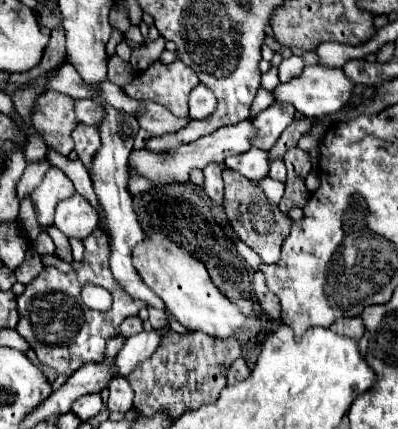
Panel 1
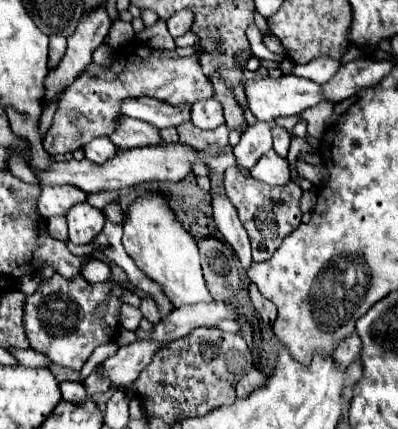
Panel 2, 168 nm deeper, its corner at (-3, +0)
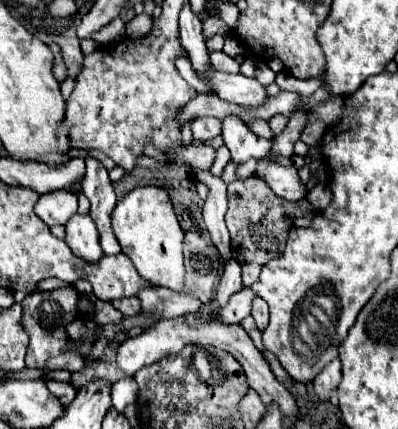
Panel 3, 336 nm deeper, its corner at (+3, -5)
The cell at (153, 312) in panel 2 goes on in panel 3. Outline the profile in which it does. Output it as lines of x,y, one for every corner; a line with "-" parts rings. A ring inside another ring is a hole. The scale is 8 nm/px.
127,297
127,299
115,299
111,303
117,311
121,311
123,315
135,315
141,311
141,301
137,301
137,297

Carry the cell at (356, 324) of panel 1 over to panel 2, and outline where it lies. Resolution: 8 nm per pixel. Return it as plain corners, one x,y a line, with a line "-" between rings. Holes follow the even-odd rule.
353,332
339,342
339,346
333,352
333,358
335,358
337,364
347,368
359,356
359,352
361,352
361,340
359,340
357,332

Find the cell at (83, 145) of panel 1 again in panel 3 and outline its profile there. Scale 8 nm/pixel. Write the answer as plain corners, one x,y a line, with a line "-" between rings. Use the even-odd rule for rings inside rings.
89,157
85,163
87,163
87,171
85,171
85,179
81,185
83,185
83,193
91,201
89,215
93,217
93,221
97,225
103,253
105,255
117,255
117,253
121,253
121,247
119,247
115,233
111,229
111,213
113,213
117,199
113,193
109,173
93,157

